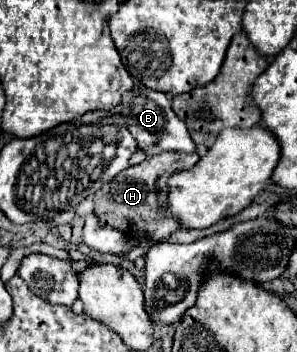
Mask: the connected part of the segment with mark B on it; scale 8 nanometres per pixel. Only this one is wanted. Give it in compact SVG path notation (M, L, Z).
M133 86L131 90L127 90L121 98L121 114L125 118L125 126L131 132L131 136L135 138L139 150L143 150L147 156L153 154L161 154L167 150L173 152L195 152L195 144L187 132L185 122L181 122L177 118L177 114L171 108L171 100L167 94L163 92L155 92L149 90L145 86Z

